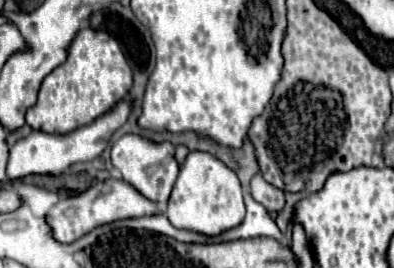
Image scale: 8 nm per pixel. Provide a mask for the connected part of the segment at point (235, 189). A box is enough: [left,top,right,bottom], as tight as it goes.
[169,152,243,236]

